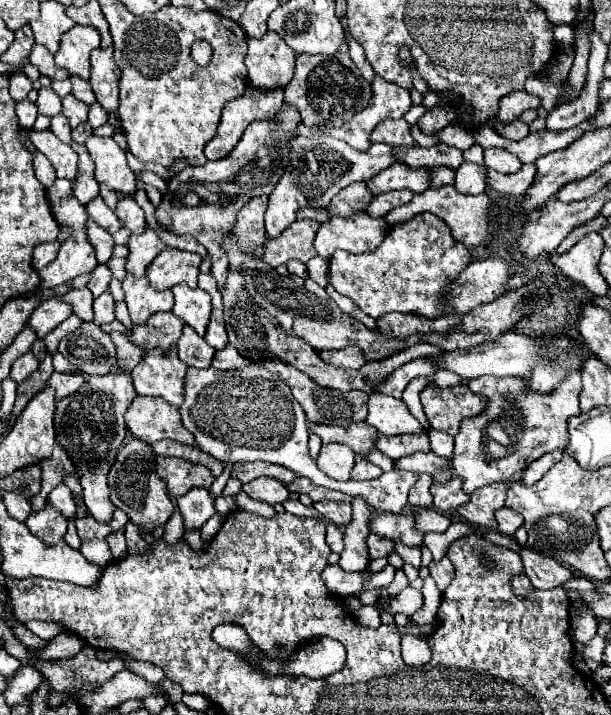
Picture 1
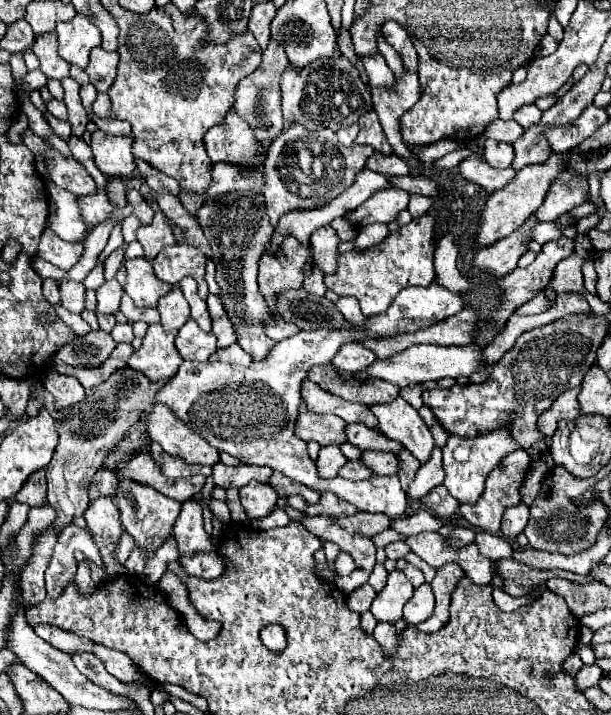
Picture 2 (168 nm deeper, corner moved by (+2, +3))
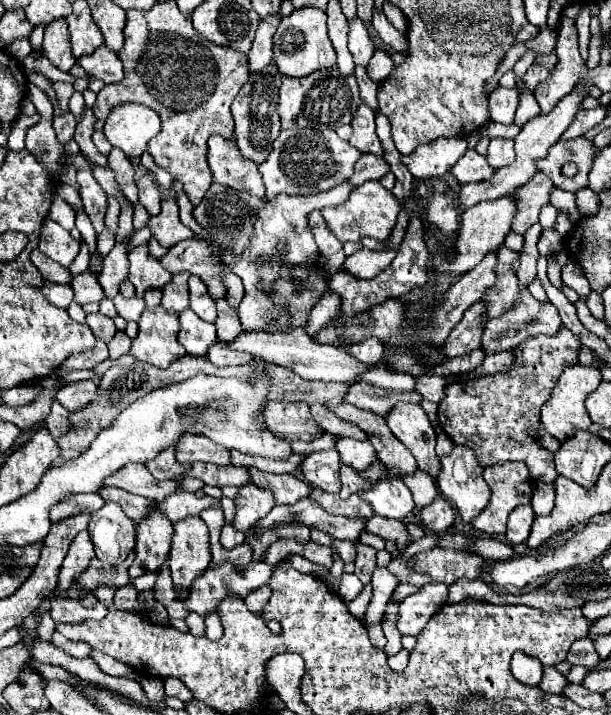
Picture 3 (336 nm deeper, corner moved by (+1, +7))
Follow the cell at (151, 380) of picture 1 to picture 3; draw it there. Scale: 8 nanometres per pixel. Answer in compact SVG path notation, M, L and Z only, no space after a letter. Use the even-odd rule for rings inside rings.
M161 305L155 309L145 309L139 319L139 333L133 339L129 353L139 361L165 369L171 361L185 355L183 345L177 341L177 333L177 313L167 311Z

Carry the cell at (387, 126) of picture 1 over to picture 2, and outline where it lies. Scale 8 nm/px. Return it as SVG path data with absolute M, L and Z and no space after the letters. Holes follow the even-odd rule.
M368 111L358 123L360 123L360 133L356 137L356 143L372 145L376 151L386 153L386 155L392 153L392 147L390 147L390 143L386 139L386 133L384 133L384 129L380 125L380 119L378 119L376 111Z

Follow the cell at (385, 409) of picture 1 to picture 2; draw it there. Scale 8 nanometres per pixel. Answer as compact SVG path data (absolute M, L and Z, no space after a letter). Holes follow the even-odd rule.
M396 397L390 403L376 403L370 409L378 419L378 429L386 437L404 443L404 447L420 463L428 461L434 449L434 439L426 423L410 403L406 403L402 397Z

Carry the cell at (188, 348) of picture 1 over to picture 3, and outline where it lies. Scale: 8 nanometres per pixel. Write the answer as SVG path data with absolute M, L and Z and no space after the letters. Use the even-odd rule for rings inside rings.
M191 309L179 313L179 325L179 343L187 349L187 353L205 357L209 345L217 341L215 325L199 319Z

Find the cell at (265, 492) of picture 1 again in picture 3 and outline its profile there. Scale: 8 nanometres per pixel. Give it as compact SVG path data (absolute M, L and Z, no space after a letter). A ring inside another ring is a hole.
M243 485L239 487L239 493L235 497L235 519L233 519L233 527L237 531L247 531L249 527L253 527L255 521L259 521L259 517L267 515L273 509L275 501L271 497L271 493L263 491L263 489L255 489L255 485Z

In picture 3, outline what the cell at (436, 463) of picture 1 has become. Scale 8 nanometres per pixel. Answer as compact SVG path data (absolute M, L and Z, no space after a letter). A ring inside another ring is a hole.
M339 437L339 443L335 443L335 449L341 455L341 461L349 467L353 467L355 471L363 471L367 469L367 465L371 465L375 461L375 449L369 441L355 441L355 439L345 439Z

